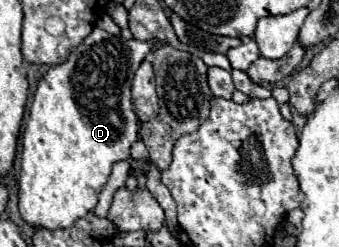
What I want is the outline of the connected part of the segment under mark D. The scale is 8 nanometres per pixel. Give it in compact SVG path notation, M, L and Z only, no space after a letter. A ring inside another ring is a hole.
M96 27L64 63L54 65L38 81L22 137L22 175L18 191L18 207L28 225L46 229L64 229L72 225L96 207L112 165L130 159L130 147L138 141L138 117L132 109L130 83L148 53L150 43L110 35Z

